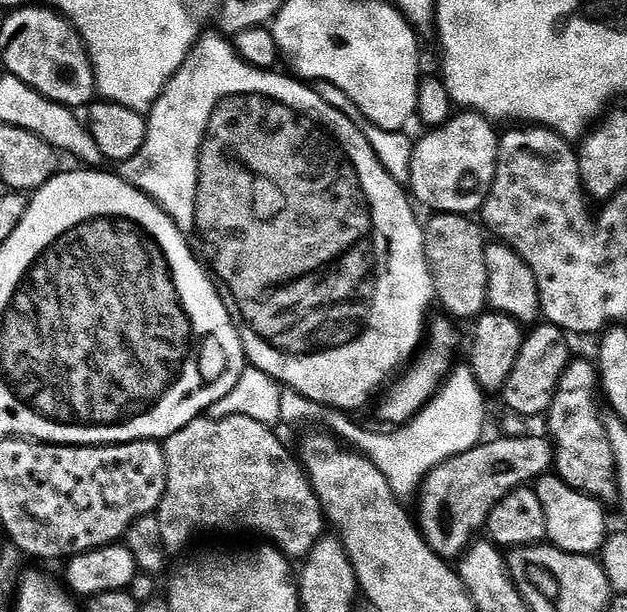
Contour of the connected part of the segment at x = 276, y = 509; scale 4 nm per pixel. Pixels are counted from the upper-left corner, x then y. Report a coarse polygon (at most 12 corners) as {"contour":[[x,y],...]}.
{"contour":[[249,417],[164,440],[166,552],[254,531],[293,561],[322,539],[298,456]]}

